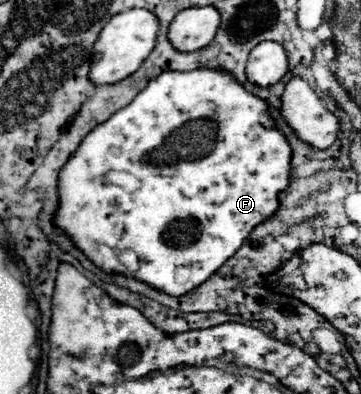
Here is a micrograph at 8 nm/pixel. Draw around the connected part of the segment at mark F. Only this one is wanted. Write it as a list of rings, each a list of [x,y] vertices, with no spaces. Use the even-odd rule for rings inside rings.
[[[209,68],[193,70],[193,72],[163,72],[157,78],[149,80],[147,88],[141,90],[131,104],[117,110],[109,120],[93,128],[81,140],[77,150],[69,156],[57,178],[59,202],[53,214],[53,224],[55,228],[63,230],[71,238],[71,242],[103,272],[123,274],[127,278],[141,280],[143,284],[149,284],[155,290],[179,298],[191,292],[193,288],[197,288],[199,284],[203,284],[227,258],[231,258],[241,248],[241,244],[257,224],[261,224],[263,220],[275,214],[279,206],[277,194],[289,186],[289,162],[291,162],[289,142],[273,126],[273,118],[267,112],[267,104],[261,98],[249,94],[245,88],[241,88],[231,74],[209,70]],[[117,250],[131,250],[136,254],[136,264],[128,264],[128,268],[131,265],[137,266],[133,269],[134,272],[128,271],[131,269],[121,264]]]

